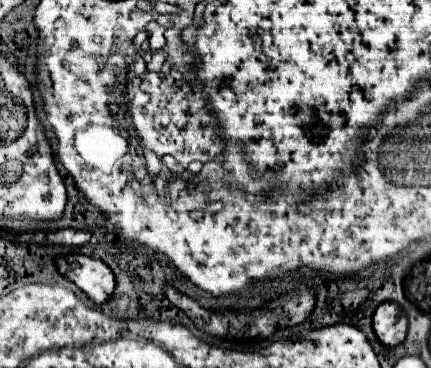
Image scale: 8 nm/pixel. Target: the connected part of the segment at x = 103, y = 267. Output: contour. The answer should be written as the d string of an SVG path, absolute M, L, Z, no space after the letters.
M69 254L57 258L57 268L61 276L75 282L95 304L111 298L115 288L115 276L103 260L83 254Z

